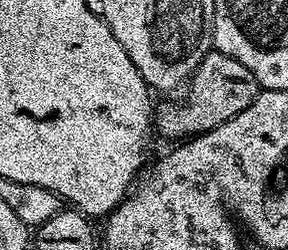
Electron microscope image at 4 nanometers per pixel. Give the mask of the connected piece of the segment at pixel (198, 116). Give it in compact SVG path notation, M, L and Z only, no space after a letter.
M211 50L208 56L200 62L195 75L187 88L188 96L184 103L168 103L157 110L154 115L154 127L172 141L187 141L193 135L204 135L210 129L222 125L222 121L230 121L230 117L238 117L250 101L258 93L258 84L254 73L246 69L246 65L234 61L234 57L226 57L226 53Z

